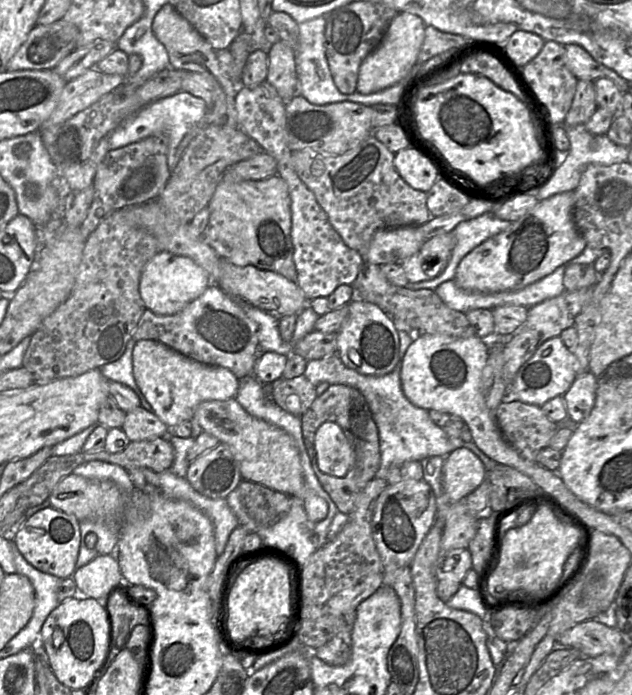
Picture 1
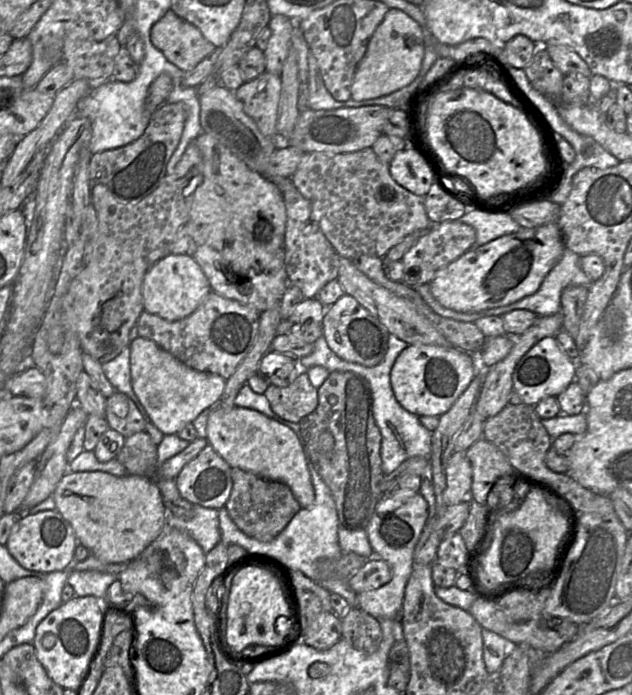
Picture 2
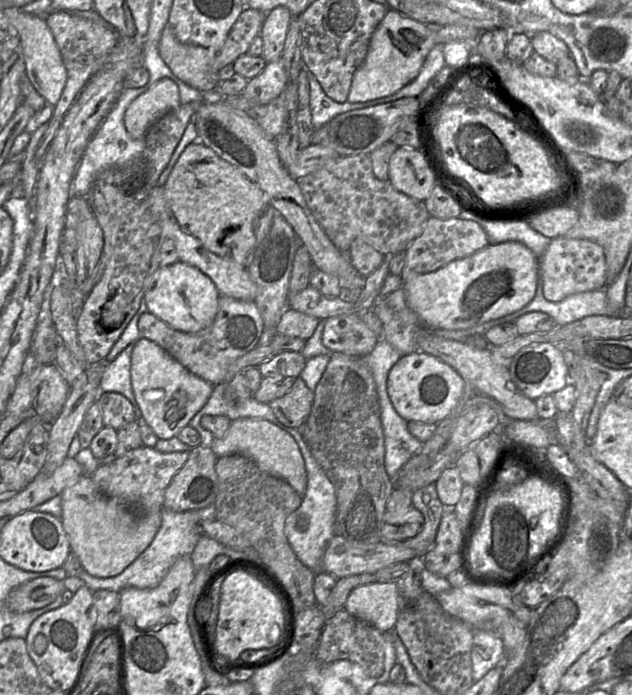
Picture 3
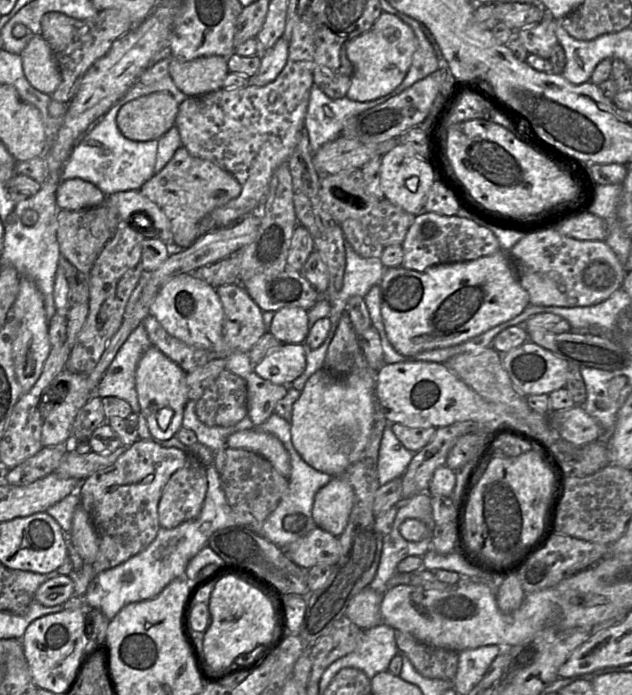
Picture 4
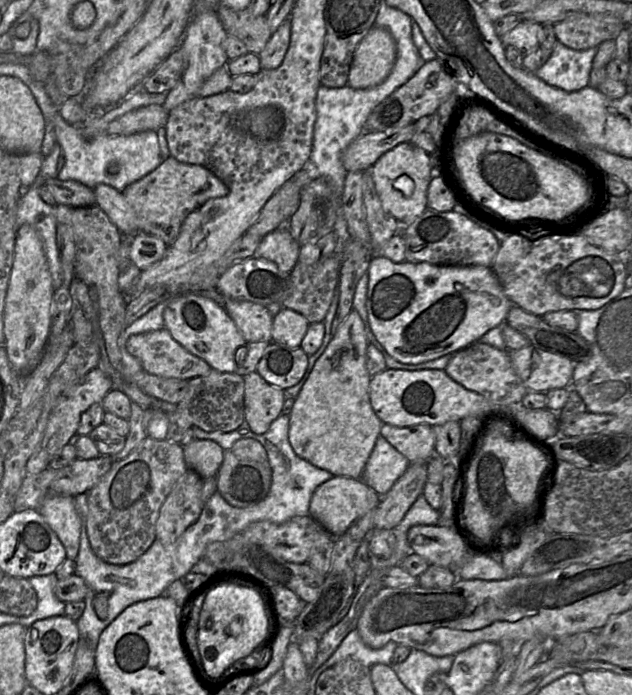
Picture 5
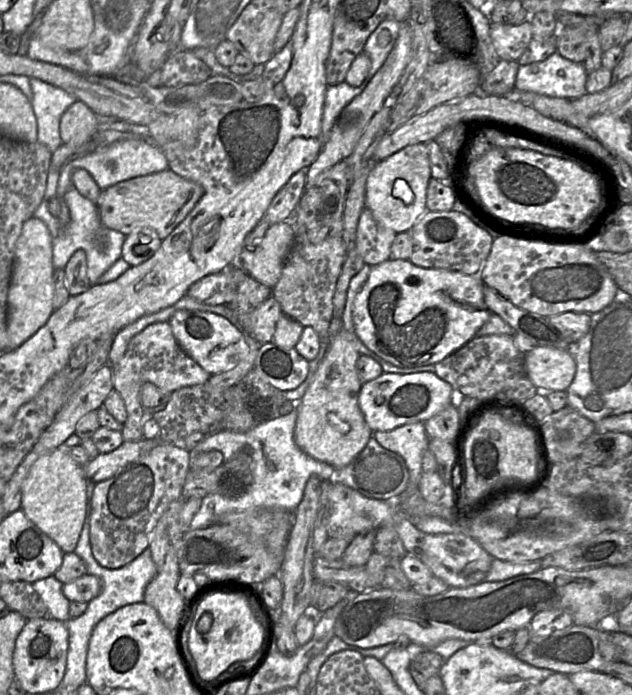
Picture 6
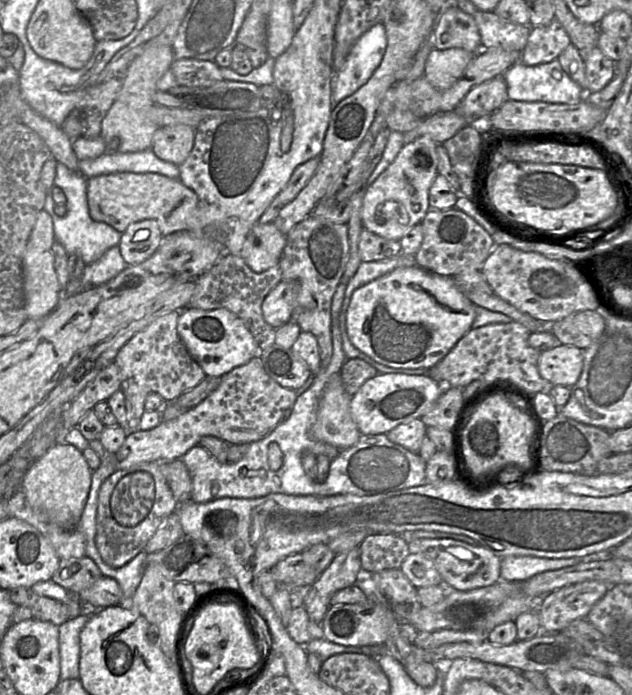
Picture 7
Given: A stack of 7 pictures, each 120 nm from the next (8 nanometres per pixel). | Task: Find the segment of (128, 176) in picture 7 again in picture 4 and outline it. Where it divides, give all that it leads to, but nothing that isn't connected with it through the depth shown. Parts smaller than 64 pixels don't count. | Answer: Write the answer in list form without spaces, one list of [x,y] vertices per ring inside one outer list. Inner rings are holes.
[[[184,147],[139,189],[140,193],[156,203],[168,217],[173,234],[172,249],[183,249],[199,238],[199,222],[212,210],[237,198],[241,184],[226,170],[209,160],[192,156]]]

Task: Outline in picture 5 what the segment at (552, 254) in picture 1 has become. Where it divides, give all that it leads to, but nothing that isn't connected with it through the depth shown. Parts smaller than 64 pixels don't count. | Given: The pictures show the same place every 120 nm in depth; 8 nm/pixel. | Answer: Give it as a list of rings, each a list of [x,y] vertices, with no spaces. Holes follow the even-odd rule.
[[[375,255],[368,269],[368,277],[366,306],[370,329],[389,355],[403,364],[420,364],[465,349],[505,322],[514,305],[505,295],[491,266],[450,266],[407,261],[394,263]]]

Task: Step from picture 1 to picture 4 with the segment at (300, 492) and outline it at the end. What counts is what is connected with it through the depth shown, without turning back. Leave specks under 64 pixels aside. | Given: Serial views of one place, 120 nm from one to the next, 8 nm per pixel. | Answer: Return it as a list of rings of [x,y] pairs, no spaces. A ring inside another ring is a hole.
[[[252,426],[229,435],[226,446],[255,452],[268,460],[283,477],[288,478],[290,475],[288,452],[273,434],[260,431]]]

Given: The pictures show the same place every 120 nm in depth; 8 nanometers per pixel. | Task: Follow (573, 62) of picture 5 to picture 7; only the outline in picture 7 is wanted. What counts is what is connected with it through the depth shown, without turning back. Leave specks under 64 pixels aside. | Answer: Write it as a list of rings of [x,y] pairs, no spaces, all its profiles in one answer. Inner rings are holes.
[[[558,59],[532,66],[527,66],[519,61],[510,66],[502,76],[507,84],[507,96],[509,100],[575,104],[582,100],[585,95],[585,91],[563,70]]]

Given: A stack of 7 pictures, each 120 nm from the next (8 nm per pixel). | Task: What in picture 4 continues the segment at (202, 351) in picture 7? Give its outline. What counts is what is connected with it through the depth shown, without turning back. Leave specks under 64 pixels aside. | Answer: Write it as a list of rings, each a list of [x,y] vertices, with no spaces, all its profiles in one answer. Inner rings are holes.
[[[180,273],[168,279],[159,289],[151,307],[154,316],[163,328],[187,345],[205,349],[226,360],[226,370],[244,380],[254,370],[246,352],[228,348],[223,338],[224,311],[217,289],[195,277],[193,273]]]

